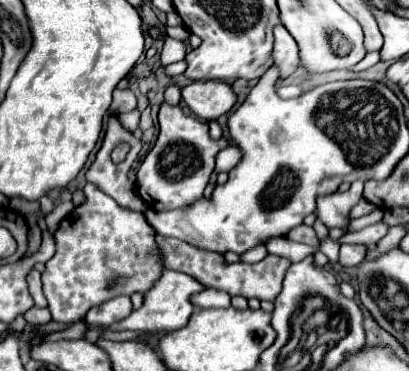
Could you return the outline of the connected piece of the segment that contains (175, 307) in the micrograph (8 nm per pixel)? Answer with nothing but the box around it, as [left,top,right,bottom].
[107,269,205,331]

